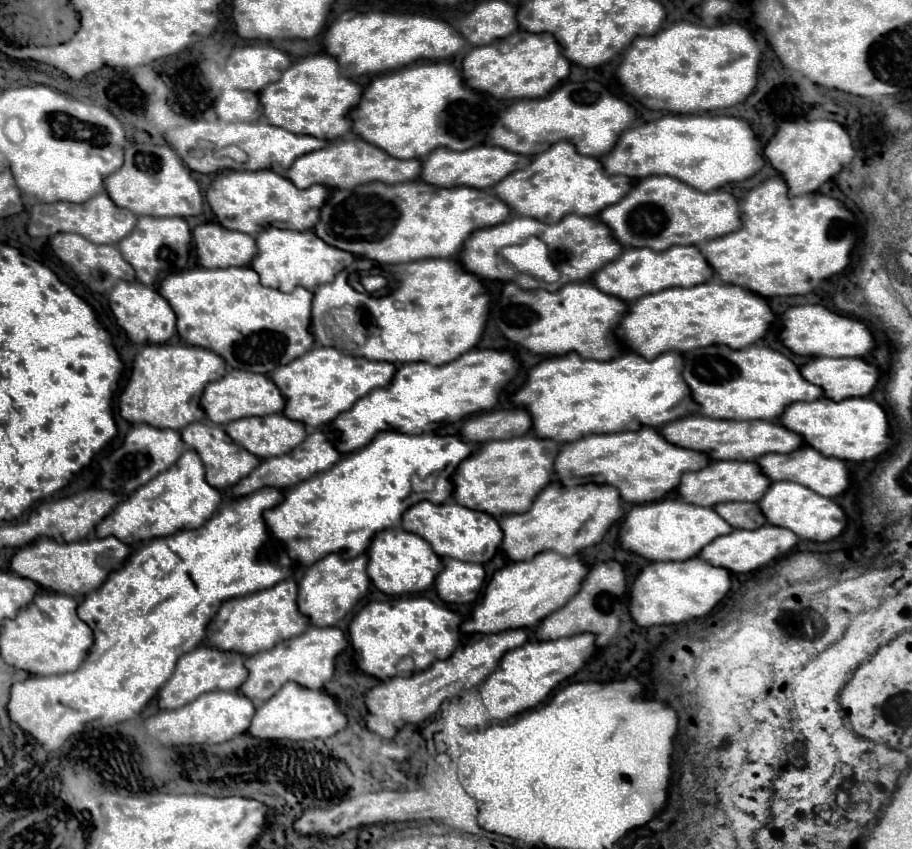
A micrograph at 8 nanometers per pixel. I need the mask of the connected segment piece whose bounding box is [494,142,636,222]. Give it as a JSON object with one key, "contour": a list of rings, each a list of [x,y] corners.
{"contour":[[[556,142],[550,150],[532,158],[532,164],[524,170],[516,170],[506,176],[502,182],[494,186],[494,192],[500,200],[504,200],[514,214],[530,216],[536,220],[558,222],[566,214],[582,214],[596,216],[602,208],[616,204],[630,188],[634,188],[636,180],[628,176],[608,176],[602,168],[602,162],[592,156],[582,156],[574,144]]]}

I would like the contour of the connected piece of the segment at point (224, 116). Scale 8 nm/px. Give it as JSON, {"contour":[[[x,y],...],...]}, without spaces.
{"contour":[[[242,90],[224,92],[216,102],[216,114],[224,122],[262,120],[260,98],[254,92],[242,92]]]}

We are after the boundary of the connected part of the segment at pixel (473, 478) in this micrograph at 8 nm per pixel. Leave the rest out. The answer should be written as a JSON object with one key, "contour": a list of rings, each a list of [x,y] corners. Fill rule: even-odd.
{"contour":[[[532,434],[514,440],[492,440],[480,444],[454,474],[454,500],[466,508],[502,518],[514,512],[528,512],[534,496],[554,480],[554,458],[558,442],[536,438]]]}

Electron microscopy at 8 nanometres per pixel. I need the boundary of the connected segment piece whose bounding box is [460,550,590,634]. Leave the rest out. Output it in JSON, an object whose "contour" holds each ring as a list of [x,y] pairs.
{"contour":[[[552,550],[540,552],[532,560],[510,562],[492,576],[482,600],[476,604],[474,612],[462,622],[460,630],[464,634],[494,634],[504,632],[506,628],[534,630],[546,616],[562,608],[570,600],[570,596],[578,592],[588,570],[590,568],[580,554],[560,556]]]}

